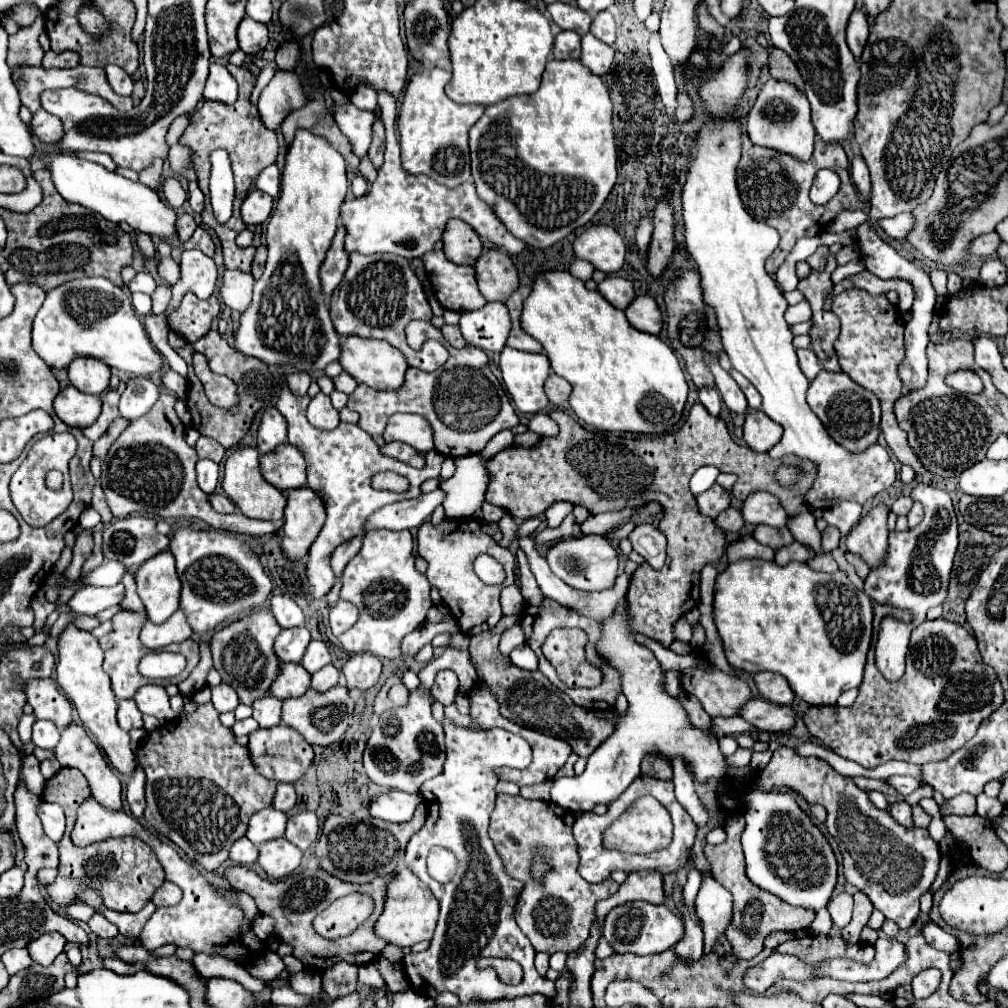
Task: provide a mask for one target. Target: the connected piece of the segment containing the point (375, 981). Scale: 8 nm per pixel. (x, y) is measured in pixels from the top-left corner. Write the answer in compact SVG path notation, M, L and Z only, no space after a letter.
M361 964L359 966L359 984L367 986L367 988L385 990L385 980L381 978L379 970L373 964Z

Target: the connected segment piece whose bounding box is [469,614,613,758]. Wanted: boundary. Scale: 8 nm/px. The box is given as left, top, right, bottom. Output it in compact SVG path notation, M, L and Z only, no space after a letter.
M517 614L503 616L495 628L485 630L483 634L477 634L471 638L469 652L471 652L471 662L477 670L479 680L487 684L491 694L495 694L495 698L499 702L499 712L503 714L503 718L507 718L511 722L527 724L529 728L551 734L551 736L567 738L573 752L587 758L613 732L613 724L605 722L595 712L587 712L581 706L575 706L571 702L571 698L565 692L561 692L559 688L555 688L551 682L547 682L547 678L543 678L543 674L539 674L539 670L535 670L535 672L521 670L507 656L503 656L499 652L499 648L497 648L499 634L503 630L515 626L517 622L519 622Z

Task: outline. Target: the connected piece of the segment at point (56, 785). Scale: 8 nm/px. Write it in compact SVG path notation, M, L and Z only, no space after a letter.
M63 768L43 790L45 802L57 802L63 806L67 816L67 828L71 832L71 826L75 822L77 806L83 802L83 798L89 796L89 782L83 780L83 774L75 768Z

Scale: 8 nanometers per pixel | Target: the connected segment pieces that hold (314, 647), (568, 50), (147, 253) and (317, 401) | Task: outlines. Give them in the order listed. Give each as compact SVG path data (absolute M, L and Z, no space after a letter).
M313 640L301 660L301 666L309 672L309 674L315 674L317 670L321 670L323 666L327 666L331 662L331 654L327 650L327 646L323 642L317 642Z
M561 32L553 44L553 58L555 60L577 60L581 56L581 36L575 32Z
M137 232L137 246L139 246L139 250L141 250L141 254L145 258L153 258L155 256L155 244L153 244L151 236Z
M319 392L307 408L307 420L319 430L333 430L339 426L339 412L331 406L329 396Z

